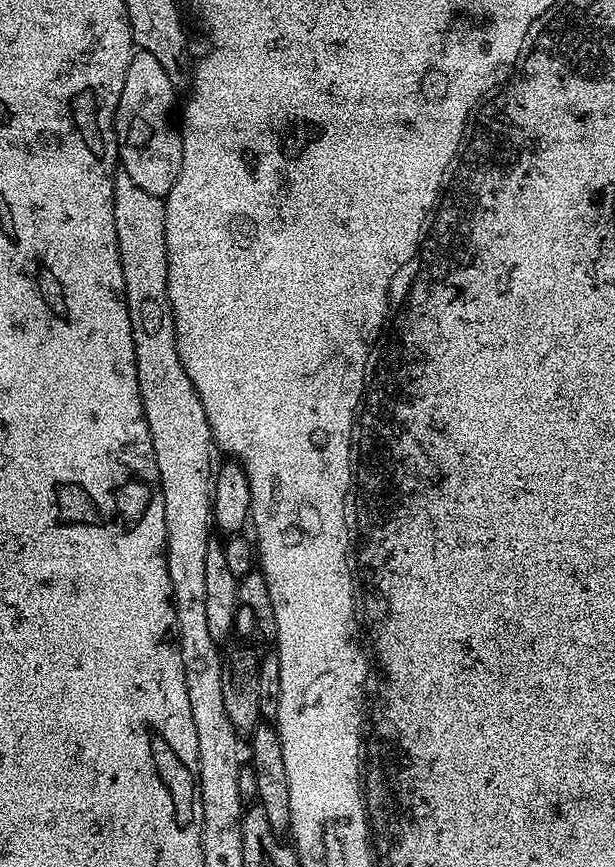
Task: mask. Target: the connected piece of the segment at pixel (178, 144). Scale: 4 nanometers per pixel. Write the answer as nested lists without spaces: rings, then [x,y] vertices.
[[[138,50],[133,53],[116,107],[117,159],[136,186],[148,194],[164,198],[181,172],[182,140],[179,127],[171,120],[176,86],[158,63],[154,54]]]

